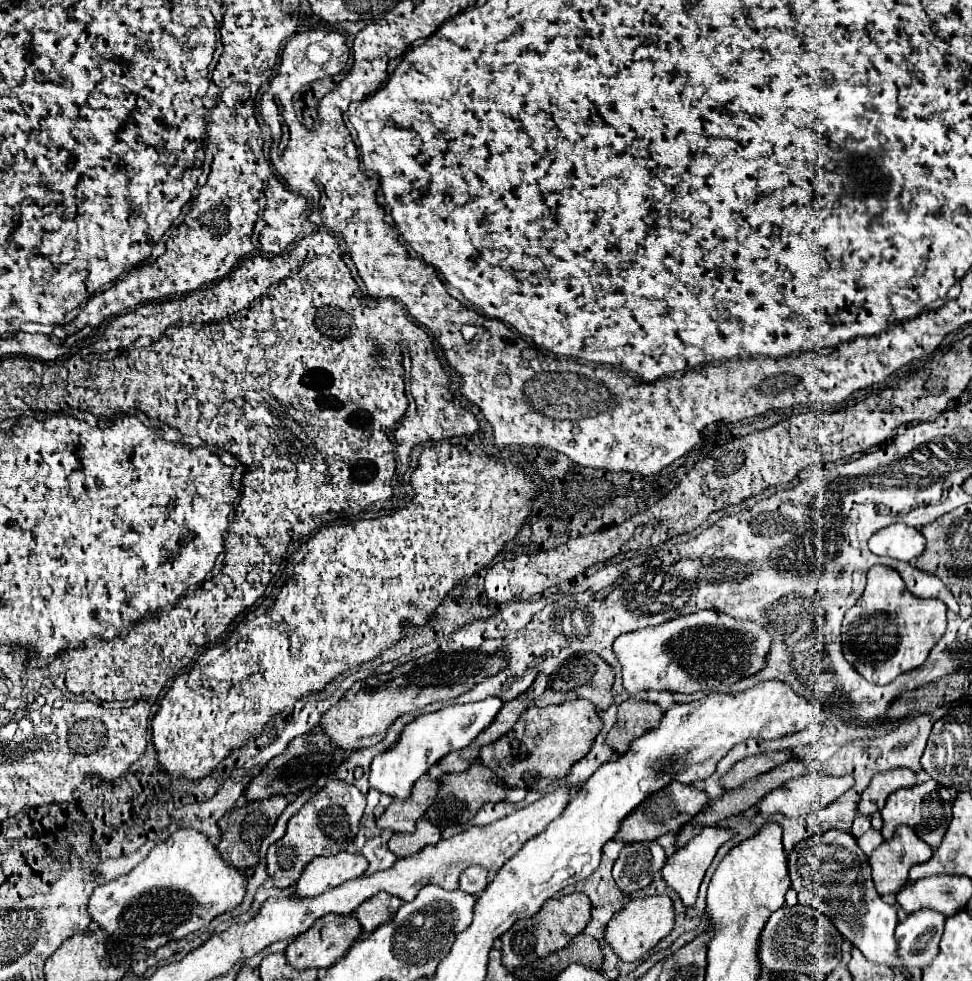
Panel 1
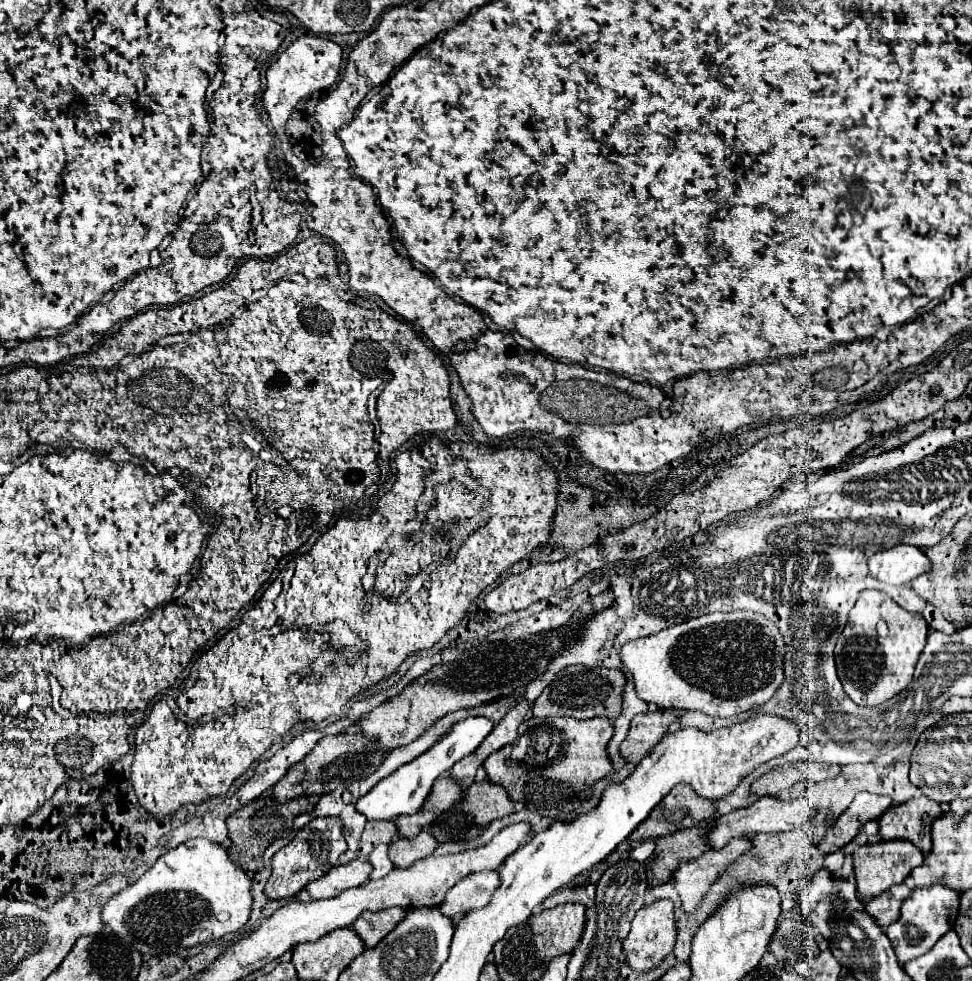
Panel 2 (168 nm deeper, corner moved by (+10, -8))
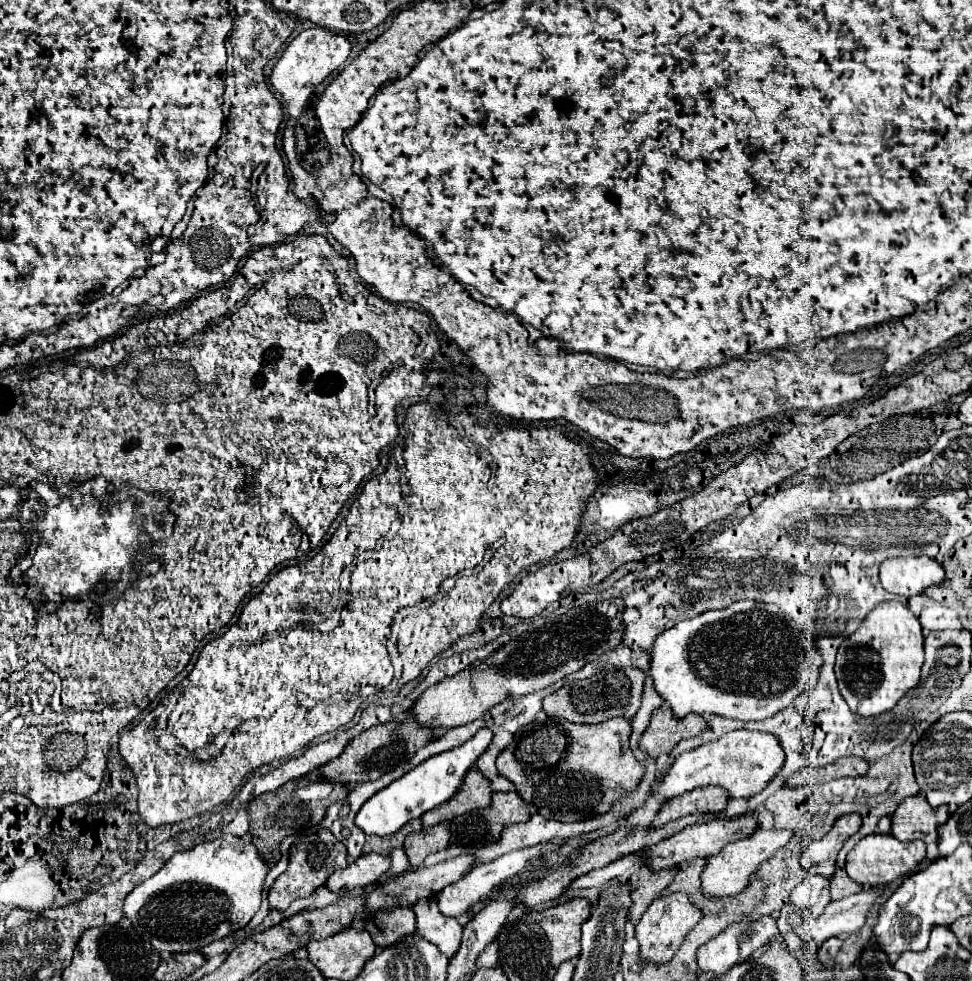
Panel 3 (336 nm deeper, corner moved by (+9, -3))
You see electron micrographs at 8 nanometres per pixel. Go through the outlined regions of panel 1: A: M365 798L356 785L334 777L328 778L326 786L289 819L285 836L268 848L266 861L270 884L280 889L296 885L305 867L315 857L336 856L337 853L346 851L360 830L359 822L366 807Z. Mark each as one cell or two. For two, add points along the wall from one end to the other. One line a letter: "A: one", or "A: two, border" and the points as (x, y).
A: one

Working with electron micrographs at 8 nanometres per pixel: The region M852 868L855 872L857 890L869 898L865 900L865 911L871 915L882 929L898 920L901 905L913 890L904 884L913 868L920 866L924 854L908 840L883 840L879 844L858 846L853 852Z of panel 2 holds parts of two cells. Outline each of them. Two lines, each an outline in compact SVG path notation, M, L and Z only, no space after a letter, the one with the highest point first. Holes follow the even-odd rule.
M902 839L883 840L871 846L868 842L867 846L858 846L852 856L856 888L865 898L869 899L882 894L885 890L889 891L893 885L903 883L910 876L913 868L920 866L924 860L924 854L913 843Z
M901 883L893 885L889 891L865 900L865 911L871 915L882 929L887 928L898 920L901 905L906 896L913 892L907 884Z

